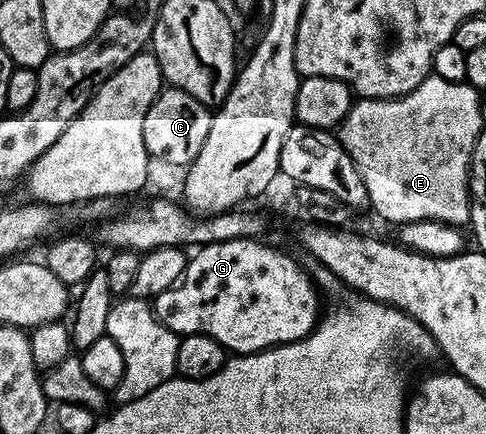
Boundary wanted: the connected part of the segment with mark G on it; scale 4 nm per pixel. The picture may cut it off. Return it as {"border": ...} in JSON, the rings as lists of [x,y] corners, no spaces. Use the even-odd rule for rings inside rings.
{"border":[[[241,238],[209,243],[196,253],[198,255],[194,259],[192,256],[186,262],[181,282],[152,300],[157,320],[167,325],[167,329],[174,331],[178,337],[209,335],[222,343],[226,352],[253,355],[257,351],[268,351],[271,347],[282,347],[284,343],[305,339],[317,326],[318,288],[310,275],[291,258],[288,250],[256,238]]]}

